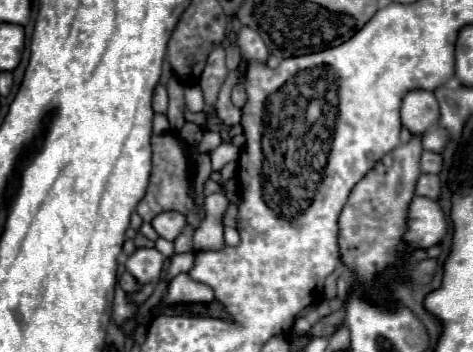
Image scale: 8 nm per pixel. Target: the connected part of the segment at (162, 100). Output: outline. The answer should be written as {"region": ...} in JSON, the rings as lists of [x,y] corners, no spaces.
{"region":[[[158,84],[156,86],[152,106],[154,106],[154,112],[162,112],[162,114],[166,112],[166,108],[168,108],[168,92],[166,92],[166,86],[164,84]]]}

